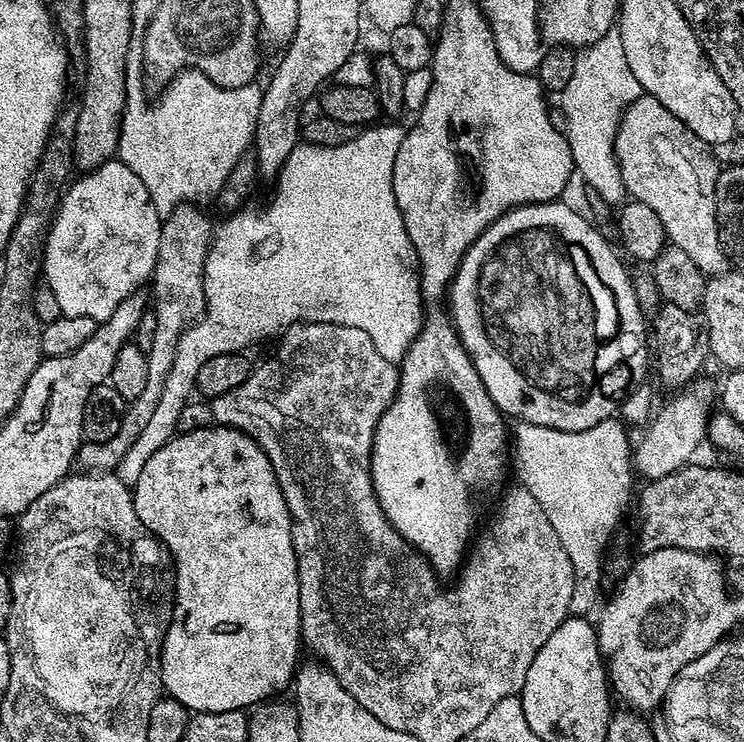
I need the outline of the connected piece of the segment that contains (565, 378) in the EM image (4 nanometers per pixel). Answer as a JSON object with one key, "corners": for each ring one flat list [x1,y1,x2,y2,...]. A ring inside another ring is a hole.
{"corners":[[564,202,521,204,505,216,498,217,481,232,479,238,468,247,458,266,456,276,452,279,452,287,448,289,446,304,462,346,478,370,478,378,482,378,482,386,486,386,490,398,505,417,517,416,517,421,526,424,577,432,590,430,598,426,598,422,617,415,625,397,633,389,640,387,645,379,643,376,650,372,650,344,646,339,646,321,640,313,639,300,633,288,633,277,630,274,628,276,623,264,616,257,615,250,608,245,607,238,598,229,591,228,574,209,560,203]]}

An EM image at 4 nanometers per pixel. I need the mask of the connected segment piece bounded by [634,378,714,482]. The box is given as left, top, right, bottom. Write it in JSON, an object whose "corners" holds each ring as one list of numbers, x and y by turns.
{"corners":[[697,378,683,390,677,391,676,396,669,402,668,408,655,413,654,419,643,429,644,437,634,448,634,468,651,482,658,478,666,478,666,474,676,472,693,459,692,456,705,443,708,434,708,422,713,411,714,388,705,378]]}

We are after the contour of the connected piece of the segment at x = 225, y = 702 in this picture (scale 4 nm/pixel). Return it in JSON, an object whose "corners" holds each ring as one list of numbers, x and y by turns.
{"corners":[[216,424,206,428,195,428,189,432,182,432,173,436,170,442,166,442,166,446,162,446,162,450,157,450,146,462,146,466,142,470,142,474,138,474,138,482,132,488,132,501,134,502,134,510,138,514,138,518,142,522,142,526,147,532,152,533,172,556,174,571,176,574,176,582,174,585,174,607,172,609,172,621,168,623,168,633,164,635,164,648,160,651,160,683,163,691,167,695,174,697,178,702,182,702,182,706,187,708,189,713,197,712,225,712,226,710,248,710,253,706,267,701,269,698,280,694,280,691,287,689,294,679,294,673,298,667,298,659,300,648,302,652,302,637,300,634,300,591,298,590,298,562,294,554,294,542,292,541,292,519,288,513,286,506,286,498,282,498,282,490,278,486,278,478,272,469,270,458,260,448,253,436,248,436,245,432,240,432,237,428,227,428,225,424]]}

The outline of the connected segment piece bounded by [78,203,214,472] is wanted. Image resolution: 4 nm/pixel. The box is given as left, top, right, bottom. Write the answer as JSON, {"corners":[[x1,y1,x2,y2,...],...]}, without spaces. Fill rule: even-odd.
{"corners":[[195,203,179,204,173,212,167,213,163,217,160,225,160,241,158,242,158,258,152,271,150,289,150,308,156,316,157,325,154,328,153,346,148,354,148,377,146,378,146,390,138,394,138,398,131,401,124,409,122,426,118,426,118,434,101,444,84,442,80,445,78,453,78,464,81,469,106,472,115,469,119,464,122,454,130,450,134,438,142,434,142,426,150,422,150,414,154,414,154,406,158,406,158,398,162,398,162,386,166,382,166,374,170,374,170,366,174,362,174,354,178,346,178,338,182,335,185,328,197,319,204,310,204,259,208,253,208,248,212,244,212,233,214,231,214,220,211,220,204,212,199,212]]}

